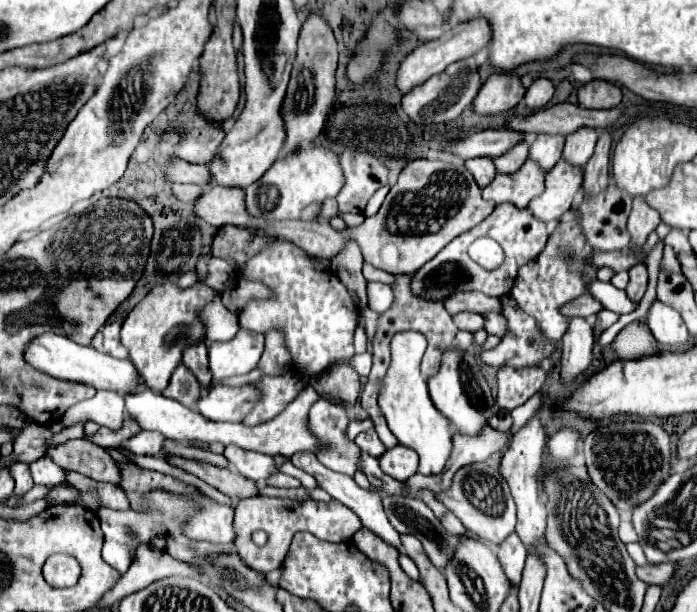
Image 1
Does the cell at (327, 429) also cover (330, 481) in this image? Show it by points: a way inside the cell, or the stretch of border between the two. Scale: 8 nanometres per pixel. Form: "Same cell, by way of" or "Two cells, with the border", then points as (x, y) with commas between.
Two cells, with the border (316, 454), (318, 460), (321, 463), (323, 463), (323, 465), (326, 466), (326, 468), (354, 477)

